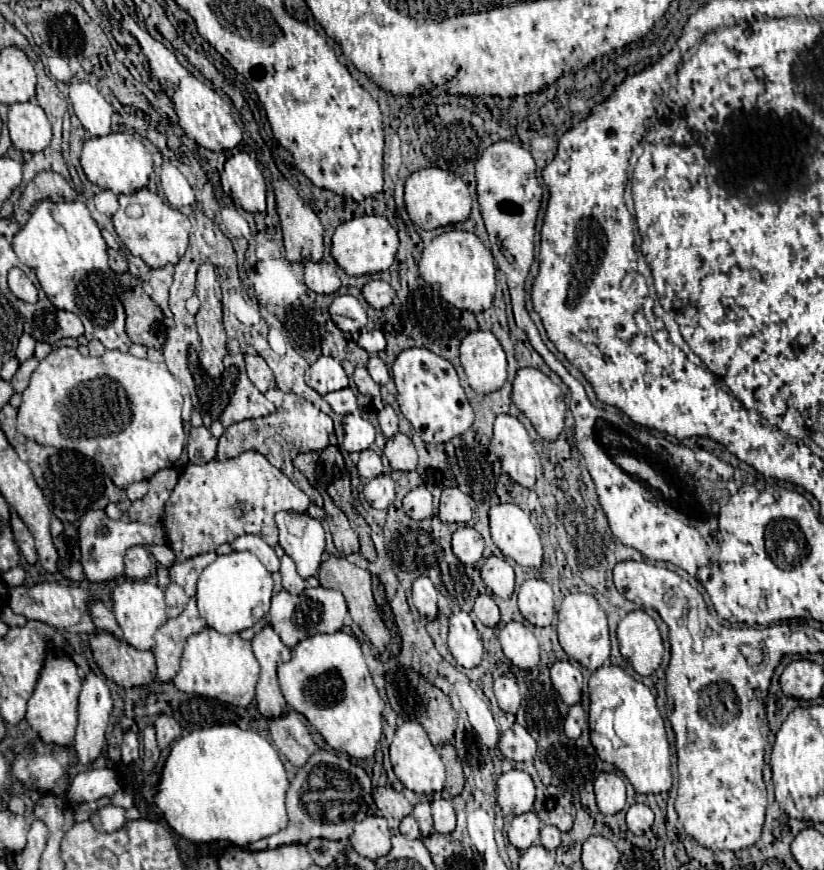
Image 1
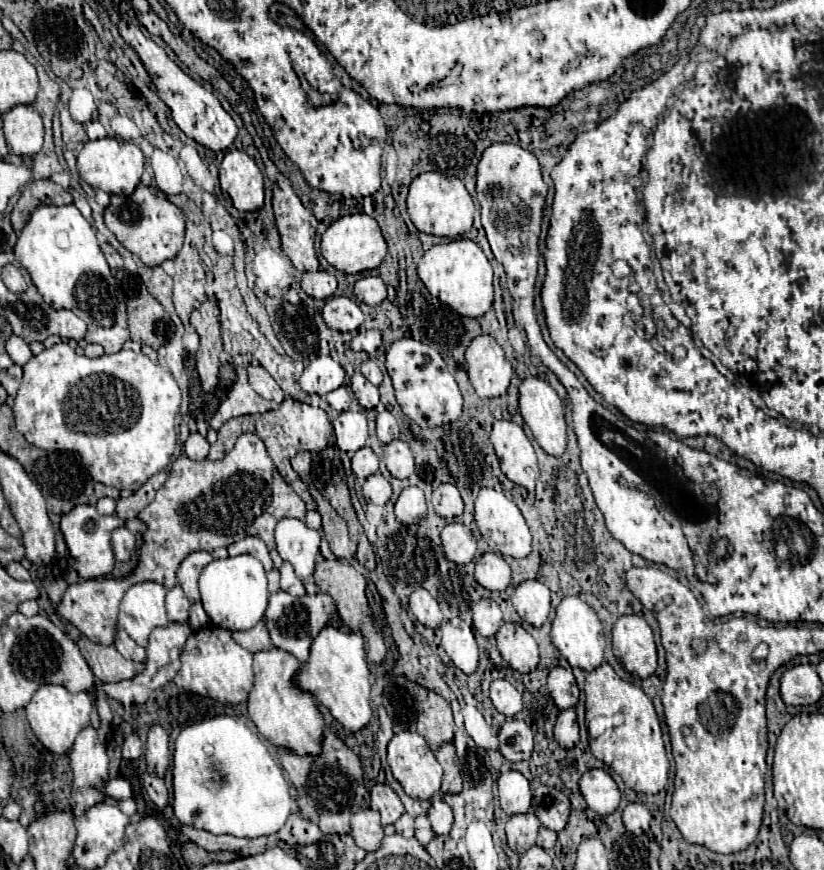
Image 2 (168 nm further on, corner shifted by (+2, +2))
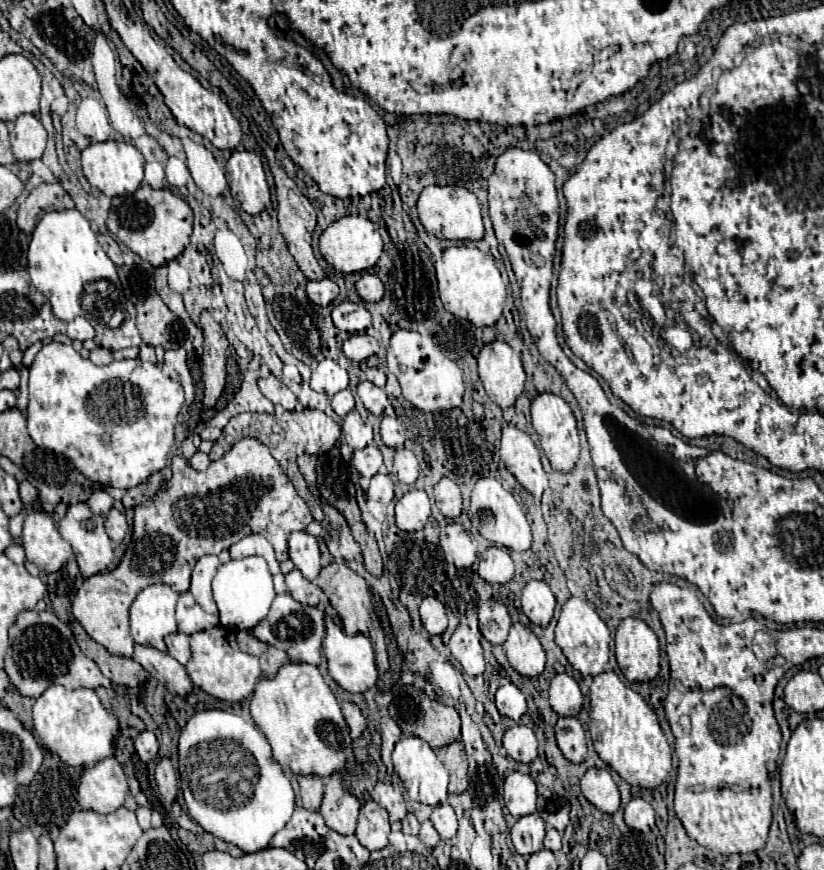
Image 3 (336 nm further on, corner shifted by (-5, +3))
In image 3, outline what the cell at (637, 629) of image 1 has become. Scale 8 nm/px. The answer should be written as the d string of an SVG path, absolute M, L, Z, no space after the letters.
M638 618L622 620L614 644L616 662L628 682L650 682L660 672L660 644L646 622Z

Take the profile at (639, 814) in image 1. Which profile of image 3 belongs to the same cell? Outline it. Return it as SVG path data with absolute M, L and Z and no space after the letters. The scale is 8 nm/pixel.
M632 798L624 808L624 820L630 828L648 833L656 828L655 812L642 798Z

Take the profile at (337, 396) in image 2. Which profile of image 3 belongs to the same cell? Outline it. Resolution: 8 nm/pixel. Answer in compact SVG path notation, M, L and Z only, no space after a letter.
M340 390L340 394L334 394L330 400L334 412L344 418L344 414L348 414L354 408L354 396L350 394L350 390Z

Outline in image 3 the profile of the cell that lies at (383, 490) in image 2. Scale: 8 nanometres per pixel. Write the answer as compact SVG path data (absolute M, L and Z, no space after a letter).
M378 472L366 490L368 500L378 500L382 504L390 504L394 500L394 482L386 472Z

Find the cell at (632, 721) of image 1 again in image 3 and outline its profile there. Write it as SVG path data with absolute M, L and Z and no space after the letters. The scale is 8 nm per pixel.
M602 672L594 676L590 686L590 706L588 730L598 756L630 786L660 786L672 768L672 754L656 714L644 702L644 698L632 688L624 686L614 672Z

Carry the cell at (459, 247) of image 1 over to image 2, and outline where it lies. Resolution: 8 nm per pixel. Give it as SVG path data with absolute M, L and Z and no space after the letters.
M453 239L449 243L433 245L421 257L417 273L431 295L439 297L439 301L463 317L481 317L493 303L493 269L481 247L471 239Z

